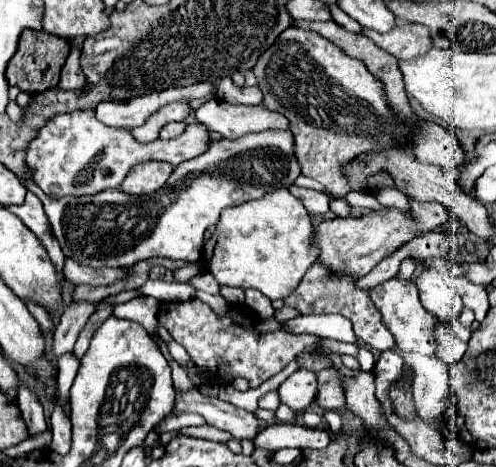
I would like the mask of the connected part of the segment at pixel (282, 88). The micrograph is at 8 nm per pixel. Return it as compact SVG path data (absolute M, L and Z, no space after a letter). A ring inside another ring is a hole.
M286 28L278 40L272 44L270 50L266 50L252 72L258 78L258 86L264 94L262 106L274 112L280 112L282 116L288 118L290 130L294 132L294 146L296 146L296 158L302 166L302 174L308 178L318 180L326 194L332 199L339 198L352 192L352 186L348 182L348 176L344 172L344 166L350 164L356 156L368 154L368 152L382 152L388 148L398 148L398 146L408 146L410 152L424 164L434 164L442 172L454 174L456 180L460 180L460 168L464 168L464 148L460 140L456 138L454 132L446 130L444 126L428 120L418 120L416 124L404 122L388 104L384 84L368 72L368 68L356 60L346 56L338 46L332 42L316 36L310 30L300 30L300 28Z

